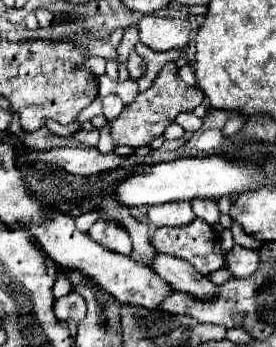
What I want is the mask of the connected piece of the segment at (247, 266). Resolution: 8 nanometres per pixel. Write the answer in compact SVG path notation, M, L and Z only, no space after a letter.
M236 245L228 255L228 265L226 267L232 271L234 277L248 277L256 271L258 263L260 263L258 251L244 249L244 247Z

